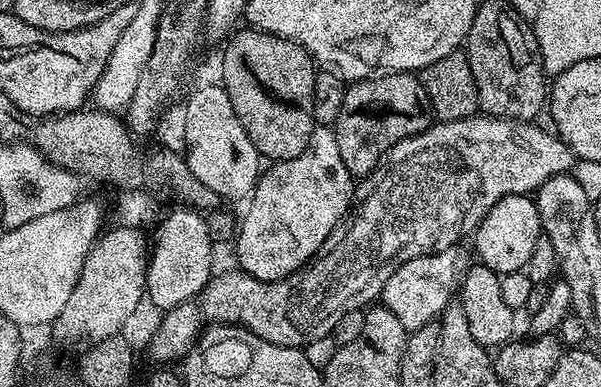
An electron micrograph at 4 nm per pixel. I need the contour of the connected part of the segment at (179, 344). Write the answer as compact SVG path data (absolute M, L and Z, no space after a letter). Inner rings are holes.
M473 115L473 116L470 116L468 118L461 119L460 121L450 121L450 122L438 121L438 122L435 122L434 124L431 124L429 127L427 127L425 130L421 131L419 134L414 134L412 137L404 138L404 140L397 142L396 145L394 145L392 147L392 149L390 149L386 155L383 155L382 158L380 158L377 166L375 166L373 168L373 170L371 170L369 172L369 174L363 176L357 182L357 185L355 186L355 189L354 189L354 195L351 199L350 207L349 207L345 217L341 220L341 222L338 223L336 229L334 229L332 231L332 233L330 233L328 235L328 237L324 241L324 245L322 245L320 247L320 249L317 251L317 253L313 259L311 259L309 262L305 263L304 266L302 266L300 269L294 270L292 272L292 274L288 275L288 277L282 278L280 281L276 281L276 282L260 282L259 279L253 278L252 276L248 275L246 272L243 272L243 271L235 271L236 273L226 273L220 277L215 276L214 278L211 278L210 282L207 283L205 289L202 291L202 294L198 297L197 302L191 301L188 303L179 303L177 306L169 308L163 314L165 316L161 319L160 325L157 327L156 333L153 335L153 337L150 341L150 355L151 355L151 357L154 360L160 362L160 363L157 363L160 365L168 365L168 364L170 364L170 363L168 363L170 361L175 360L175 362L177 362L177 361L180 361L180 360L185 358L187 352L189 352L190 348L193 347L194 344L197 342L197 338L201 334L201 331L202 331L202 328L204 325L204 323L201 323L201 321L198 319L198 307L196 305L198 302L199 302L198 305L200 307L201 313L208 319L208 320L206 320L207 322L215 323L218 325L236 325L236 324L238 324L239 326L246 328L247 331L256 333L256 335L260 336L260 338L262 340L270 341L271 343L276 344L276 345L284 345L285 347L301 347L301 348L303 348L306 345L310 344L312 341L319 340L320 337L324 337L324 336L328 336L328 335L333 334L333 331L334 331L336 325L339 323L340 318L344 317L344 314L346 314L348 312L363 310L364 308L371 306L381 296L382 291L383 291L383 287L384 287L384 285L387 284L388 278L391 277L392 273L394 273L400 265L406 263L408 260L414 260L416 257L426 256L426 255L437 255L440 252L447 251L447 249L449 249L450 247L457 246L457 244L459 244L462 241L462 240L460 240L462 237L466 236L466 238L467 238L470 234L473 234L475 228L477 228L479 225L479 221L482 220L483 217L487 215L488 210L491 209L492 205L496 205L496 202L502 200L506 196L531 194L532 192L535 192L538 189L540 184L543 184L544 181L551 179L552 176L567 174L568 172L571 172L573 170L573 167L577 163L577 159L576 159L575 155L572 153L572 151L570 149L568 149L566 143L563 142L562 139L558 138L558 136L556 136L553 132L548 131L548 133L546 133L542 128L538 127L538 125L539 124L536 124L536 123L533 123L530 121L525 121L525 120L500 119L500 118L496 118L494 116Z

